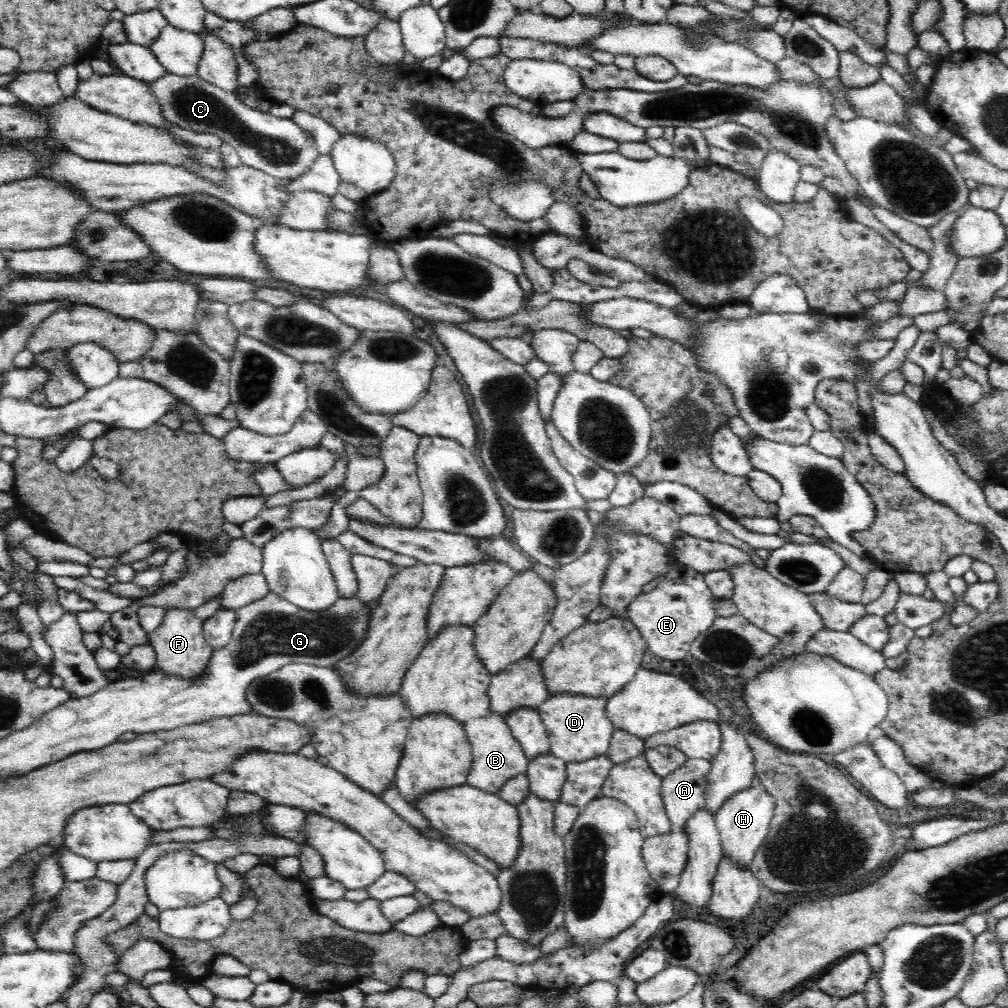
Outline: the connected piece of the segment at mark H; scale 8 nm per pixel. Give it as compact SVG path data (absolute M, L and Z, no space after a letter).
M754 778L752 786L736 791L736 794L728 798L715 814L716 827L723 843L723 855L750 870L749 864L754 860L756 850L759 850L768 836L775 809L774 797L766 791L758 778Z

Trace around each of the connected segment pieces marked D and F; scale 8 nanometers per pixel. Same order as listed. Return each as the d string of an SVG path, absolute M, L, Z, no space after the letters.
M580 693L550 695L537 709L549 736L551 753L566 762L584 762L606 753L615 729L606 715L606 702L608 697Z
M168 608L162 622L149 634L149 640L156 653L158 668L170 675L202 679L199 676L207 669L213 648L203 635L203 620L195 610Z

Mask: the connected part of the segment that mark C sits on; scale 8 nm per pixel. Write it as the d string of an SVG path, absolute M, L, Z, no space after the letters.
M167 72L162 78L150 82L150 87L162 107L164 129L170 128L170 124L176 124L187 130L214 134L237 150L241 164L261 170L274 178L286 178L289 181L300 178L312 168L324 150L292 117L278 118L272 116L270 111L260 112L246 106L236 92L228 92L200 80L197 74L178 76Z

